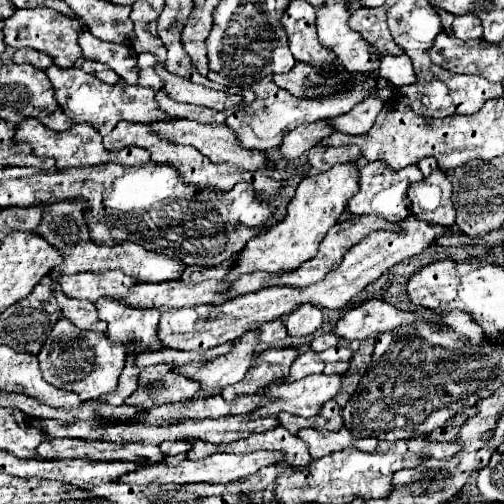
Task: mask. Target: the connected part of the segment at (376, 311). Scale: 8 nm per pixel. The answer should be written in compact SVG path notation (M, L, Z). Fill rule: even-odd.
M370 300L346 312L332 328L334 334L346 340L374 338L380 332L398 328L400 324L418 320L418 312L402 312L384 300Z

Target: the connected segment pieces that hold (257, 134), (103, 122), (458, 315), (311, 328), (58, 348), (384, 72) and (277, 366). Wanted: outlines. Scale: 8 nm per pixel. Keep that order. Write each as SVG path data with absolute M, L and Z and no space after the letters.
M356 76L356 78L350 80L348 88L340 90L338 94L330 94L326 98L304 100L304 98L292 96L290 92L284 92L270 78L264 78L256 84L252 84L256 100L252 104L244 106L244 110L236 110L232 116L228 116L226 124L236 132L238 140L248 140L248 142L240 142L244 148L256 148L256 150L262 150L262 152L274 150L274 148L280 148L284 134L294 130L296 126L306 124L306 122L336 118L336 116L342 116L342 114L350 112L354 104L366 100L376 90L376 84L378 84L376 76Z
M50 66L44 70L44 74L48 76L52 88L54 88L54 96L62 108L62 112L74 122L74 124L92 124L102 136L106 136L108 132L112 132L112 128L116 128L118 122L126 120L126 122L142 122L148 124L152 120L176 120L176 116L166 114L164 110L160 110L158 102L154 100L154 90L152 88L142 88L142 86L128 86L128 84L116 84L116 86L108 86L104 82L100 82L96 76L86 74L78 68L58 68L58 66Z
M452 310L452 312L448 312L446 316L440 316L440 320L442 320L448 328L452 328L454 332L458 332L458 334L462 334L462 336L468 336L472 344L480 344L480 342L484 340L484 336L482 336L482 332L480 332L480 326L478 326L474 320L470 320L470 316L464 314L464 312Z
M312 304L298 306L286 318L286 328L290 336L310 336L322 326L322 312Z
M60 318L48 334L46 342L42 344L38 358L42 374L52 386L74 392L82 400L92 400L116 390L118 378L126 362L126 348L122 344L112 344L106 334L84 332L76 328L70 320Z
M386 54L386 56L382 56L378 76L384 78L386 82L394 84L394 86L406 86L406 84L416 82L412 62L410 62L410 58L406 54L400 54L400 56Z
M286 346L286 350L274 350L274 348L264 350L248 368L244 380L240 380L240 384L224 388L222 396L226 400L234 400L236 396L242 396L242 394L250 396L250 394L256 394L260 388L268 386L270 382L286 380L292 360L296 360L296 356L300 356L300 352L292 346Z

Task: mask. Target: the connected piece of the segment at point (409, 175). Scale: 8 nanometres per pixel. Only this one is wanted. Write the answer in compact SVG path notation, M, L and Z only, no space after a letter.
M368 162L364 168L360 168L360 180L358 180L360 190L348 202L348 210L356 216L376 214L376 216L382 216L390 222L402 222L410 214L410 200L406 196L406 190L412 182L418 182L422 178L424 176L422 176L418 166L408 166L408 168L402 168L398 172L392 172L382 162Z

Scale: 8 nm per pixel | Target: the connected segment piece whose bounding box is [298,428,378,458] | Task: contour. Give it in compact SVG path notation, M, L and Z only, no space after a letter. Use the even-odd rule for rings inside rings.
M304 428L298 432L298 438L302 438L308 444L310 454L314 458L328 456L328 454L332 454L336 450L344 450L348 446L354 446L360 450L374 450L376 442L378 442L376 438L354 438L346 428L340 428L336 432Z

